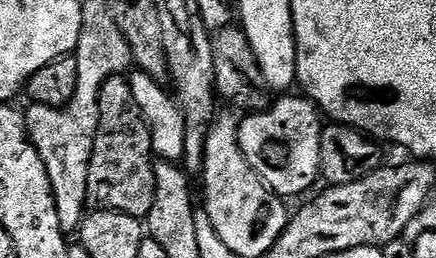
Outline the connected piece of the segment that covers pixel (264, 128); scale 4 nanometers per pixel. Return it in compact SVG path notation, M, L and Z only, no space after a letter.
M283 95L269 108L251 111L238 120L238 145L248 166L252 166L254 173L283 198L304 195L314 183L319 183L322 171L320 138L323 117L305 95L294 95Z

